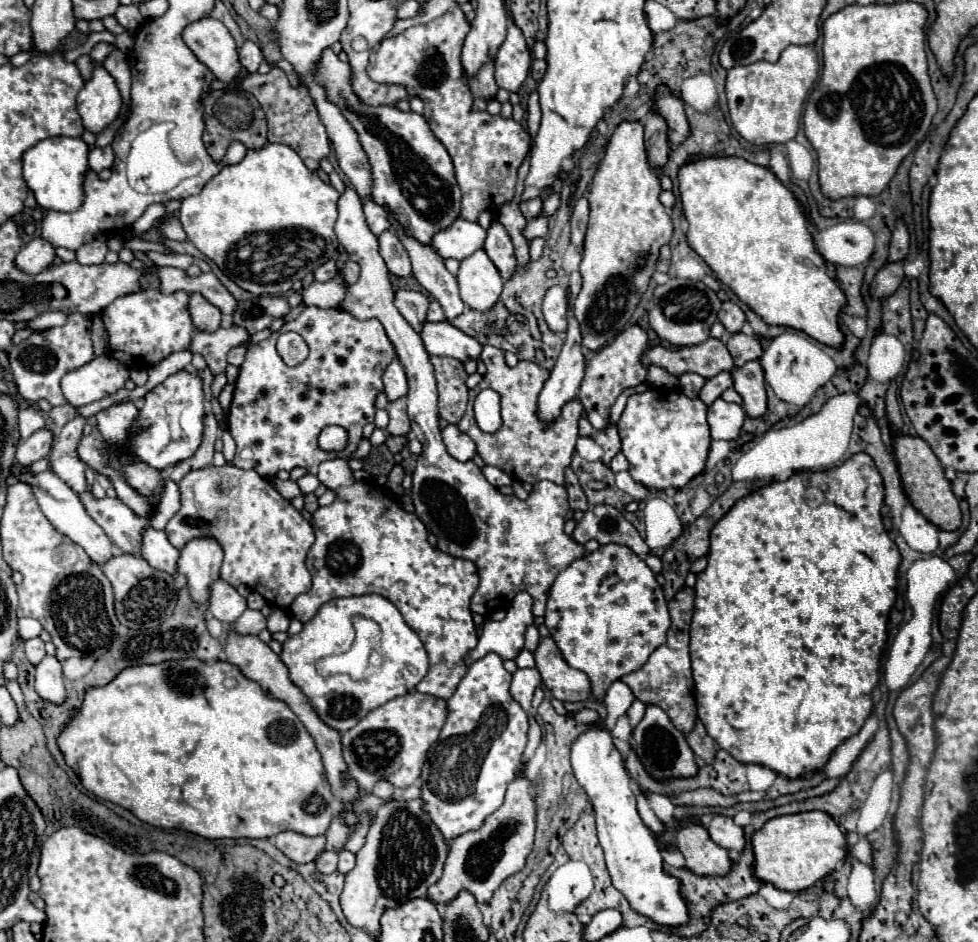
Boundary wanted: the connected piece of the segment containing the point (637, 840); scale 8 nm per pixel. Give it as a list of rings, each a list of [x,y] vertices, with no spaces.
[[[589,724],[589,728],[579,734],[571,744],[571,764],[577,782],[585,788],[593,812],[597,818],[599,844],[605,852],[607,870],[611,874],[613,886],[625,894],[631,908],[657,924],[679,926],[689,920],[685,900],[679,894],[679,880],[663,872],[661,848],[657,846],[655,836],[647,832],[637,808],[629,772],[623,766],[623,758],[617,752],[613,738],[605,724]]]

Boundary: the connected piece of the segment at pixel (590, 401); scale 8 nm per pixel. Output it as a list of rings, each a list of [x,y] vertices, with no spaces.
[[[633,324],[627,330],[623,330],[611,344],[597,350],[595,358],[591,362],[587,362],[585,378],[577,392],[577,400],[583,404],[583,408],[587,412],[585,416],[589,418],[593,428],[601,430],[607,426],[609,408],[613,406],[613,402],[617,400],[621,390],[647,380],[647,370],[641,364],[641,354],[645,352],[645,348],[647,348],[647,332],[641,326]]]

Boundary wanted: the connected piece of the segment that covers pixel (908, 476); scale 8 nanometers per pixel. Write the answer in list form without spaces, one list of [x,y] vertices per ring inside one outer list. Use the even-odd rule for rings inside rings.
[[[895,434],[893,436],[893,458],[899,468],[903,490],[913,504],[929,522],[933,522],[941,530],[957,530],[961,526],[961,510],[955,494],[951,492],[951,484],[943,474],[943,466],[937,456],[929,448],[929,444],[919,436]]]

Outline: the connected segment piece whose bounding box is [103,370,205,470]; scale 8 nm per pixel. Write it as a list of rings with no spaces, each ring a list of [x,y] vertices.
[[[181,370],[171,374],[165,382],[145,394],[145,404],[131,424],[127,440],[121,444],[119,452],[111,452],[111,444],[103,442],[103,462],[119,468],[119,458],[131,456],[133,462],[145,462],[155,470],[165,470],[191,458],[203,440],[203,400],[203,380],[197,372]]]

